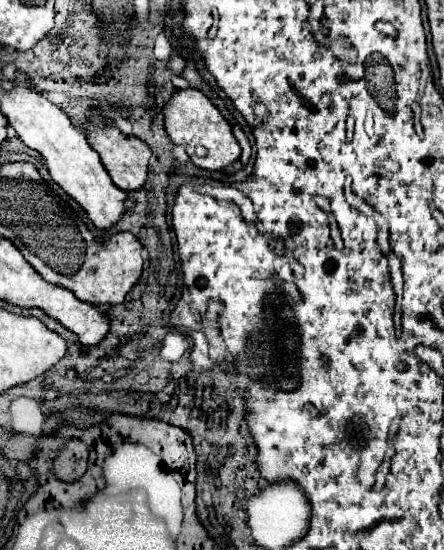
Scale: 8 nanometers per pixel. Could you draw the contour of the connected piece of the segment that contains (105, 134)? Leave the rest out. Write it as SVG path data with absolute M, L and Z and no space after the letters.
M115 123L109 125L87 125L87 141L89 145L101 155L101 161L107 169L107 173L111 175L113 183L123 189L123 191L137 191L143 189L143 185L147 183L147 173L149 173L149 157L151 157L151 149L147 147L147 143L143 143L141 139L127 137L125 133L121 133Z

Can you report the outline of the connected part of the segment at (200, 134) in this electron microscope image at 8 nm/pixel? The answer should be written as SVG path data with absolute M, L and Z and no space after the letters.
M197 89L177 91L165 107L165 131L175 145L183 145L189 159L207 171L221 171L239 159L241 147L231 131L231 125L219 109Z

